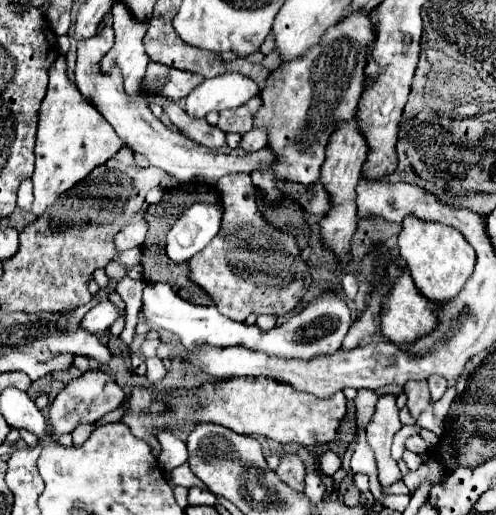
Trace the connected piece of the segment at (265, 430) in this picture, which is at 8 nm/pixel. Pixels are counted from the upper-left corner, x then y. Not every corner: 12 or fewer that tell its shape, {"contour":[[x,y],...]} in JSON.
{"contour":[[277,379],[181,389],[161,415],[135,387],[121,419],[159,449],[153,427],[219,423],[311,447],[337,439],[347,409]]}

